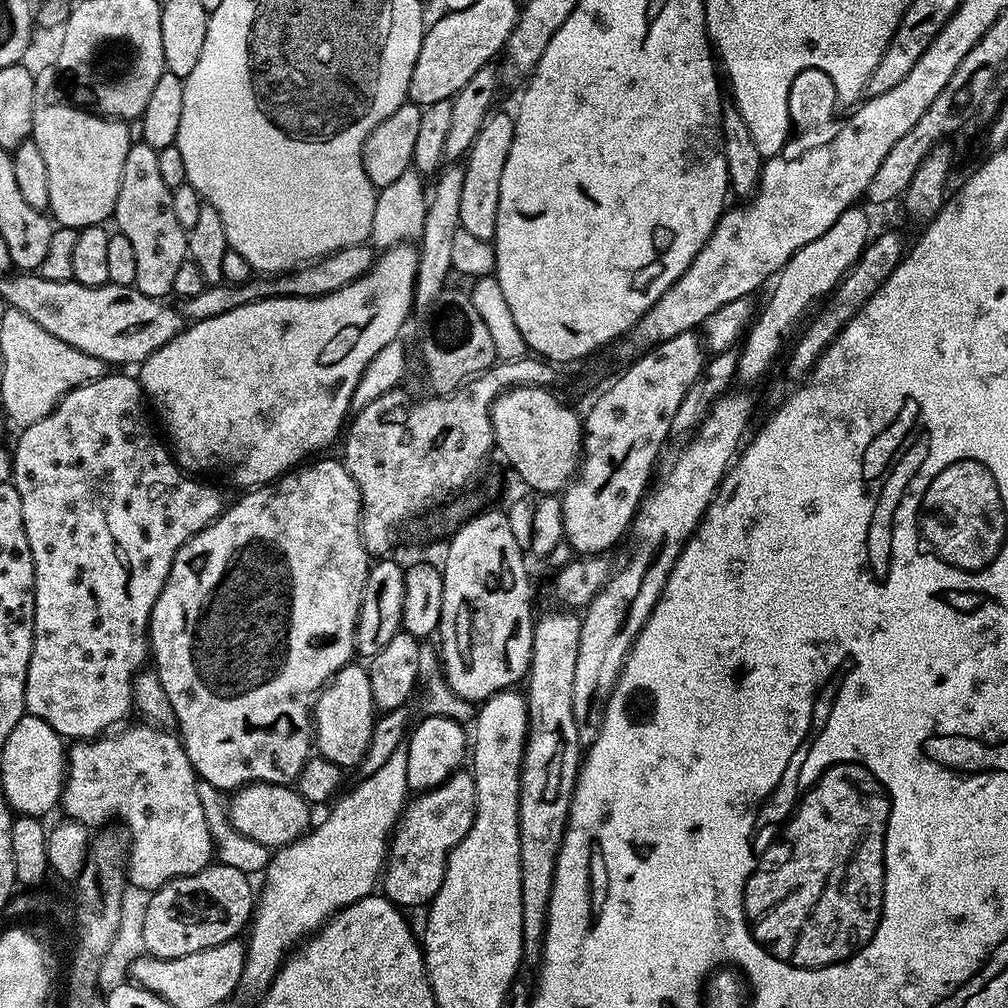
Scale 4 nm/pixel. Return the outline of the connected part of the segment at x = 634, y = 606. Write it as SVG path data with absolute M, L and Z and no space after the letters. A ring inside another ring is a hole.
M735 392L717 398L704 421L697 428L695 436L691 437L681 447L685 448L673 458L672 465L664 472L664 477L660 481L657 479L651 485L650 491L641 500L636 516L632 519L630 529L632 549L628 552L628 561L621 568L619 565L613 571L608 581L604 583L604 588L598 590L596 597L589 602L587 608L583 609L578 638L578 660L574 662L574 686L570 694L570 702L574 708L574 722L578 726L578 738L581 745L590 745L598 738L604 721L604 708L608 705L608 695L612 693L616 679L620 677L624 659L628 656L636 635L643 630L644 623L648 621L648 616L654 610L685 542L700 525L700 521L704 518L704 511L716 497L716 492L724 481L724 475L728 473L730 465L741 451L742 441L745 439L744 431L752 420L752 411L755 410L756 404L752 401L750 393Z

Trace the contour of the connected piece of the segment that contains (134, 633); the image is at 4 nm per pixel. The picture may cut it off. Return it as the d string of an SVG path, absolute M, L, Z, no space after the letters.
M105 374L94 382L83 384L67 392L56 403L56 409L46 414L46 418L34 422L19 433L16 448L14 447L12 452L11 483L16 485L18 494L22 498L22 522L34 562L34 642L26 670L24 706L27 715L42 718L60 737L73 736L71 739L76 742L83 741L85 738L95 738L115 729L117 725L124 722L119 720L126 719L128 711L130 713L133 711L132 677L145 663L150 614L154 610L154 602L158 602L158 594L162 594L162 586L170 574L174 554L178 554L180 547L191 536L198 534L207 524L217 520L226 507L226 500L220 497L218 489L211 488L208 484L199 484L196 481L199 479L182 471L173 453L166 447L165 441L159 435L156 437L152 433L152 424L148 421L144 408L146 409L144 389L140 387L140 381L135 375Z

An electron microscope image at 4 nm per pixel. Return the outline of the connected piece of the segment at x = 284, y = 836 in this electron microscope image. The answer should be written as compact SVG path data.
M246 784L231 793L227 809L232 830L269 850L294 843L310 828L310 804L299 795L295 787L287 784Z

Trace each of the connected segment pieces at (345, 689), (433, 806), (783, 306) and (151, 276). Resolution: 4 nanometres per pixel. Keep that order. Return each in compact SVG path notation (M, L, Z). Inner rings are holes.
M350 662L341 668L314 700L315 751L344 770L355 769L359 765L368 749L374 727L372 683L365 665L356 663Z
M471 771L455 772L445 784L413 795L405 803L390 837L382 869L383 895L405 909L431 904L442 886L448 855L466 838L475 817L476 787Z
M853 206L840 215L838 222L834 222L834 226L830 226L830 230L826 230L826 234L822 234L822 238L814 238L814 242L802 246L802 250L795 252L782 265L771 285L771 288L773 287L772 297L765 302L761 312L759 309L755 313L746 335L743 337L744 348L739 349L740 357L736 370L736 376L739 379L742 378L746 383L752 384L767 374L768 367L776 360L776 355L780 351L782 351L781 353L785 351L790 337L797 331L801 321L805 319L804 311L815 300L823 301L836 289L841 278L856 265L856 259L864 252L864 247L868 245L869 239L868 216L860 209L860 206Z
M134 142L122 165L122 182L114 213L115 231L126 236L134 248L134 287L142 294L164 298L171 293L176 271L188 259L188 234L174 218L172 189L162 182L158 171L158 151L143 142Z

